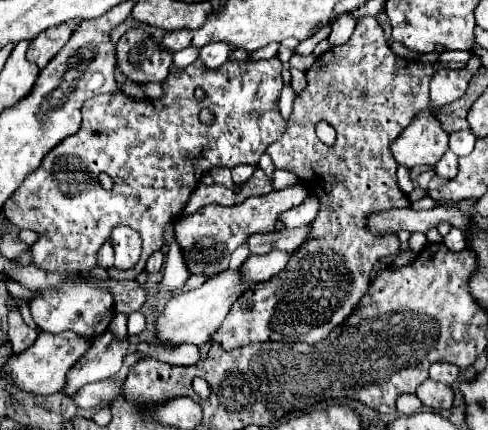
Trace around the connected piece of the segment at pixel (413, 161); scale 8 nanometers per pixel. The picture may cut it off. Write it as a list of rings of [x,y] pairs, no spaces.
[[[419,112],[409,128],[391,142],[395,162],[405,168],[433,166],[447,150],[449,136],[443,132],[433,112]]]

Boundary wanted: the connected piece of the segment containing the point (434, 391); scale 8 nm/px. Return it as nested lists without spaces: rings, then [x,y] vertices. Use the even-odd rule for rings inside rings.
[[[425,380],[417,388],[417,398],[423,402],[423,406],[433,408],[433,410],[451,410],[453,406],[451,386],[435,382],[435,380]]]

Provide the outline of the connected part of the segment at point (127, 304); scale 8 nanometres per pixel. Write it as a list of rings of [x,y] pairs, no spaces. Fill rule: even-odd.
[[[111,280],[109,282],[111,292],[115,294],[115,312],[131,314],[143,308],[145,304],[145,290],[135,280]]]

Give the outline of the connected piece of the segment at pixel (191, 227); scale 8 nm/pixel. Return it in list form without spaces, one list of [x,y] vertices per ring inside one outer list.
[[[295,184],[293,188],[269,192],[265,196],[251,196],[243,204],[237,206],[219,206],[219,204],[207,204],[199,208],[193,216],[183,218],[175,224],[175,240],[179,248],[183,250],[183,258],[187,264],[187,270],[191,274],[219,274],[229,268],[229,254],[241,246],[247,236],[253,234],[271,234],[275,232],[275,222],[281,212],[287,208],[293,208],[305,200],[309,192]]]

